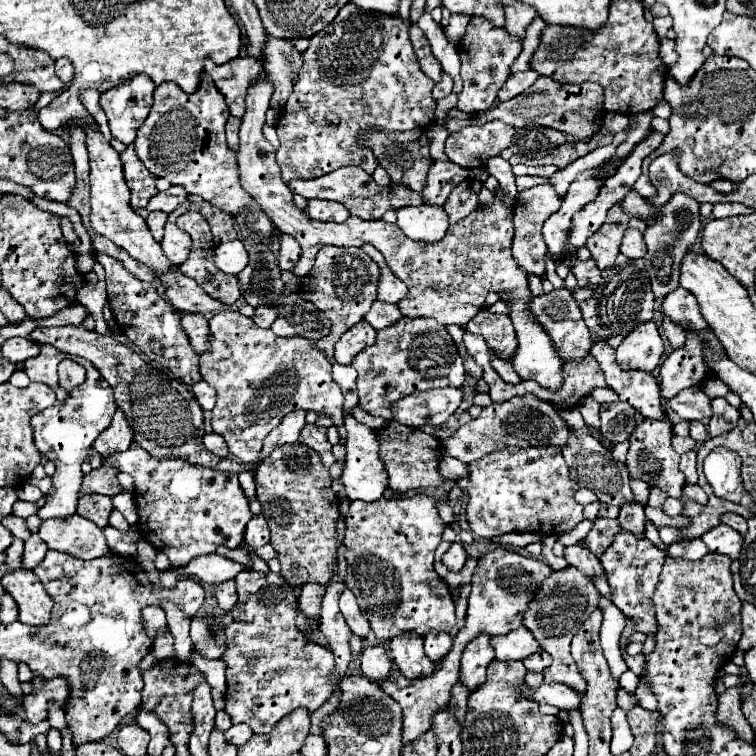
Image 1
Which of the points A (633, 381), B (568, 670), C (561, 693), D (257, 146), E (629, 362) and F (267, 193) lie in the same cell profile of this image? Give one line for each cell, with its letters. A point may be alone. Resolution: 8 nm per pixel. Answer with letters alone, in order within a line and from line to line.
A
B
C
D F
E

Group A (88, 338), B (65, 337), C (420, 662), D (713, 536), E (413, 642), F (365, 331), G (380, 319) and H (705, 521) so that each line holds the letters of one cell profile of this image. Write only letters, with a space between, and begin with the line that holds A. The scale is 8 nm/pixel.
A B
C E
D
F
G
H

